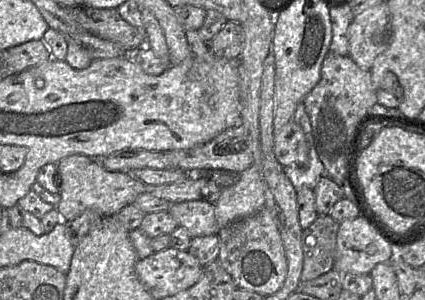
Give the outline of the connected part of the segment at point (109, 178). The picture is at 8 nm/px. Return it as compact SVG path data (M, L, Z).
M70 155L57 165L60 201L55 207L63 221L70 221L87 209L103 216L111 216L126 206L132 205L141 194L146 193L147 185L129 173L106 170L97 159L85 155Z

